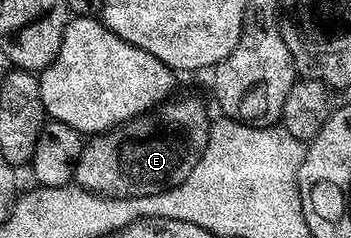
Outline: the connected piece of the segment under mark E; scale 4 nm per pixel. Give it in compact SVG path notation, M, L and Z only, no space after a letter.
M175 99L159 104L151 113L127 119L125 123L113 127L110 131L91 136L80 151L80 160L76 166L75 186L92 191L95 195L146 197L157 195L159 191L186 181L190 169L198 165L208 144L210 118L208 119L208 111L204 108L202 100Z

